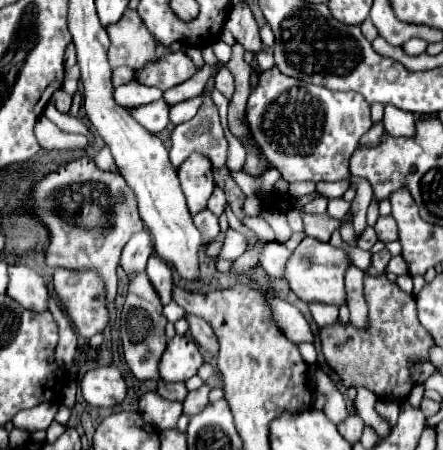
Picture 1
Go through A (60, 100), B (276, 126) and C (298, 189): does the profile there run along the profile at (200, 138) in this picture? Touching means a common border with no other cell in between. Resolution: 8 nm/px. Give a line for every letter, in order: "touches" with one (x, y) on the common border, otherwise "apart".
A: apart
B: apart
C: apart

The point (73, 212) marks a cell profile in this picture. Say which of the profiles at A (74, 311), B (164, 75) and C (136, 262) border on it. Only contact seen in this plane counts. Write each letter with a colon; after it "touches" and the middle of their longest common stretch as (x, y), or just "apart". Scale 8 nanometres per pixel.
A: touches (89, 267)
B: apart
C: touches (124, 246)

